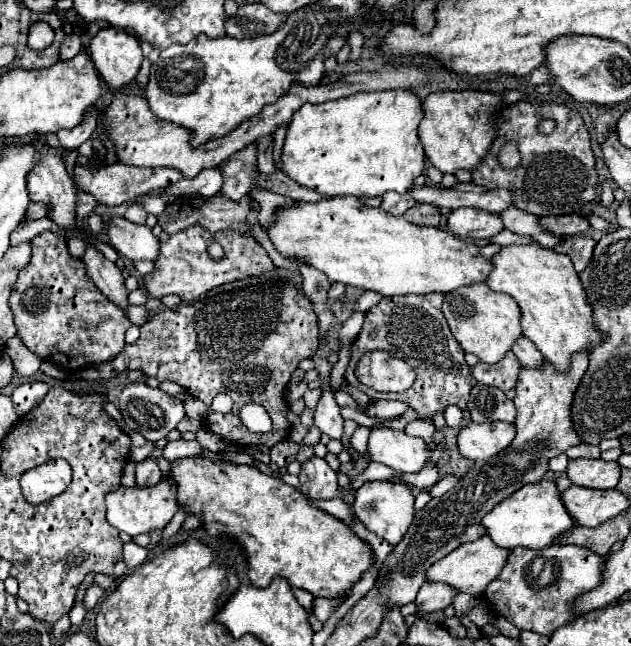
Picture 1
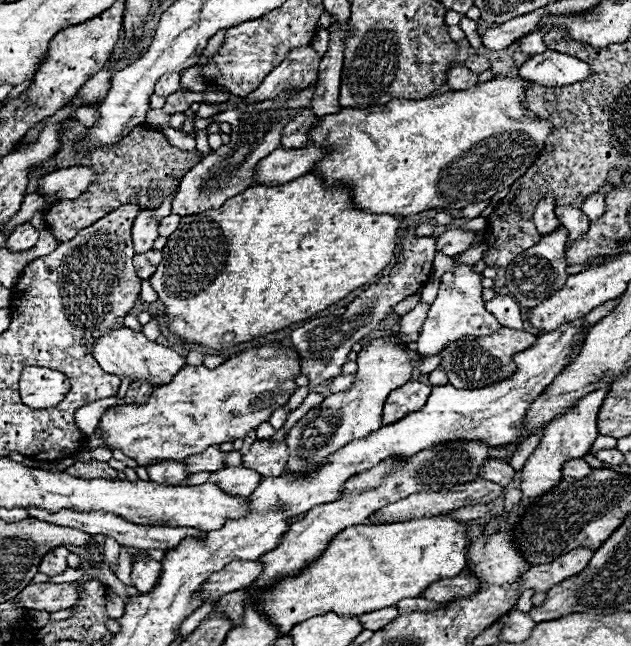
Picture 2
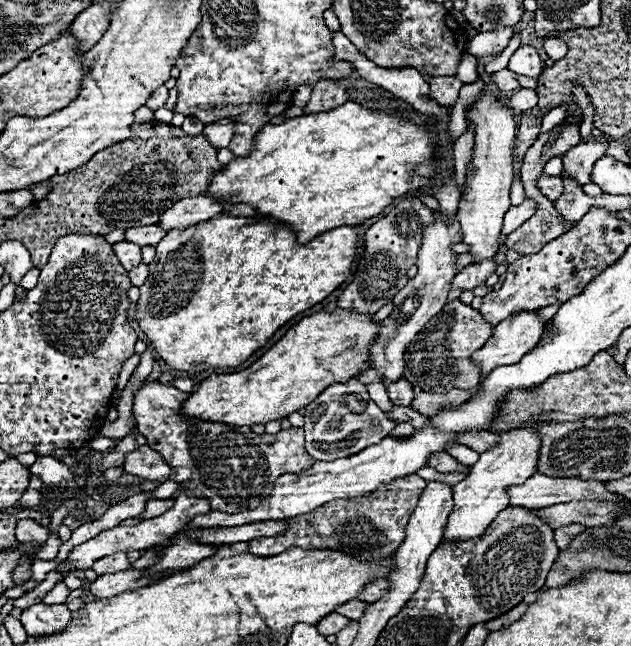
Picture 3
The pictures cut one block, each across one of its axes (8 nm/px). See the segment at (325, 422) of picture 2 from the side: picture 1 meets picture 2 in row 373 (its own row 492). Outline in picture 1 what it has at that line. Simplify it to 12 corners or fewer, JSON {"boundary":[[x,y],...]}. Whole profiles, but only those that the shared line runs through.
{"boundary":[[366,482],[354,512],[396,546],[412,524],[414,494],[404,482]]}

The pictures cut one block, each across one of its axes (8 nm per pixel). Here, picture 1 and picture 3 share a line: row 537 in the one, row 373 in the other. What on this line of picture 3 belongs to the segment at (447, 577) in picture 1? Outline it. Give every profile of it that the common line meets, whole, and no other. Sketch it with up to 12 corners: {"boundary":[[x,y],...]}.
{"boundary":[[540,310],[502,320],[472,358],[488,370],[508,366],[540,340]]}

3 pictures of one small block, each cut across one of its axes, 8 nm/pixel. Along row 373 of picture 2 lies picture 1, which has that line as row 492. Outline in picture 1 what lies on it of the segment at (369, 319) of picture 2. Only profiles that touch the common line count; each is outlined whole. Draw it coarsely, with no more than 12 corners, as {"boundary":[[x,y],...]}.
{"boundary":[[312,456],[300,470],[300,492],[312,500],[340,496],[336,472]]}

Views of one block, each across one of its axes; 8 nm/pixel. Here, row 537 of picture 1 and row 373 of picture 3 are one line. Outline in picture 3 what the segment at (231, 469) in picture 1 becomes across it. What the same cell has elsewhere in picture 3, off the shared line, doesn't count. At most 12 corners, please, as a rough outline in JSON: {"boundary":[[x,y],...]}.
{"boundary":[[336,308],[250,368],[212,374],[184,418],[268,424],[368,370],[380,324]]}

